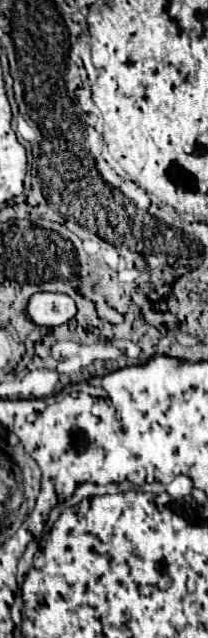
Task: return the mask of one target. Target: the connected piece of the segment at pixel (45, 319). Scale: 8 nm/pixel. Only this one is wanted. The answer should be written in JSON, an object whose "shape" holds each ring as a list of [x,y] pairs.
{"shape":[[[38,292],[30,296],[26,314],[36,326],[60,326],[74,318],[76,304],[66,294]]]}

